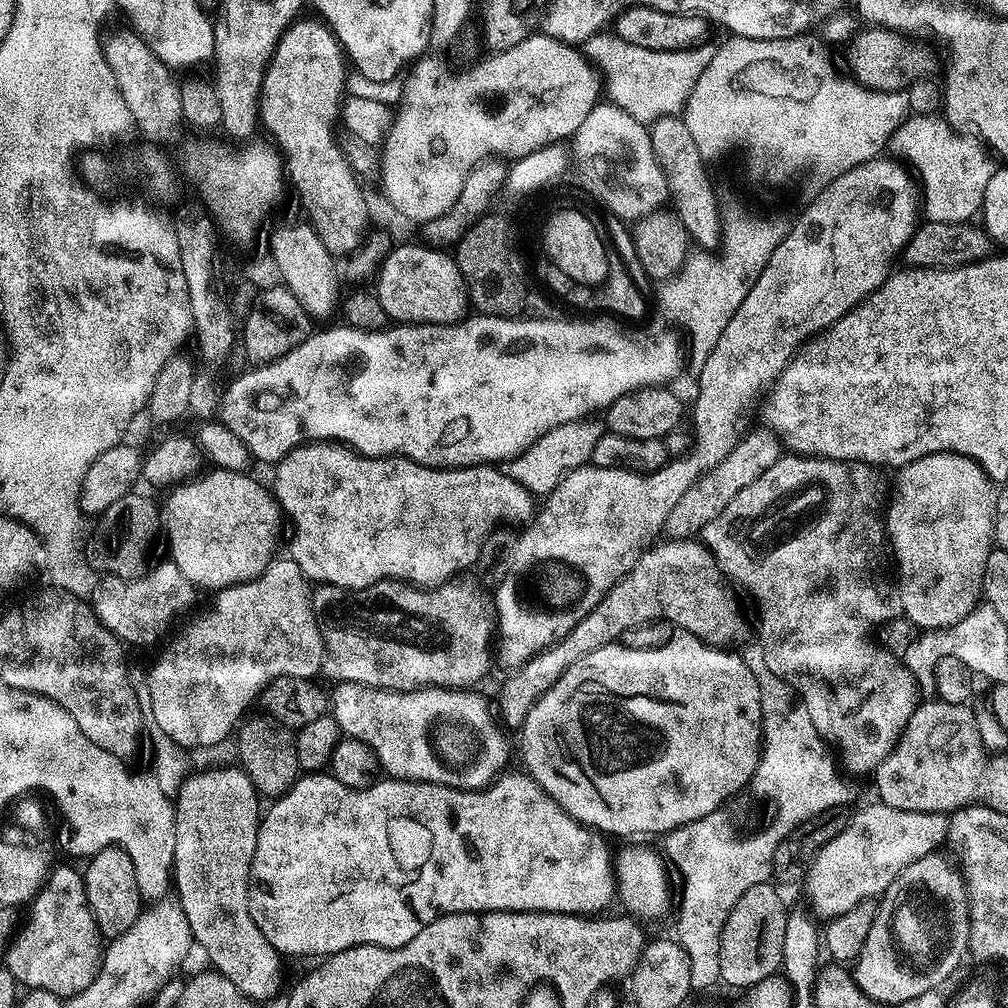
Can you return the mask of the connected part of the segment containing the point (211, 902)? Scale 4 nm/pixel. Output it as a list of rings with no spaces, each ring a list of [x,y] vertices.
[[[239,766],[233,768],[208,768],[205,772],[193,771],[183,782],[181,788],[177,790],[174,797],[174,807],[176,817],[174,818],[174,858],[172,859],[172,884],[174,885],[174,899],[179,904],[180,909],[186,914],[186,922],[190,922],[190,930],[192,931],[193,941],[208,955],[208,960],[215,971],[220,972],[226,978],[230,978],[230,982],[234,982],[234,986],[238,986],[238,990],[242,990],[242,994],[246,994],[253,1002],[260,1000],[268,1000],[280,988],[280,960],[281,953],[276,951],[274,946],[270,946],[270,942],[266,938],[266,934],[262,934],[262,930],[258,930],[258,926],[254,922],[254,918],[250,918],[250,906],[248,905],[248,879],[250,878],[250,866],[254,858],[254,850],[258,846],[258,830],[262,819],[262,797],[256,791],[254,782],[250,782],[250,778],[245,774],[244,769]]]

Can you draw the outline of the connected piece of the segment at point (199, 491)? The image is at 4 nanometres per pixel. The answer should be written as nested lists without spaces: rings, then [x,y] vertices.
[[[213,467],[177,483],[173,491],[162,500],[162,532],[168,535],[168,552],[171,563],[186,574],[188,581],[197,589],[219,590],[236,584],[250,583],[266,571],[268,564],[277,555],[276,543],[280,540],[280,503],[267,487],[264,488],[252,474],[231,472]]]

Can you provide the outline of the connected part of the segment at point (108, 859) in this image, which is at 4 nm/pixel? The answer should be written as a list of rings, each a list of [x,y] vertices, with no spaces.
[[[115,846],[104,848],[98,854],[94,854],[82,868],[84,877],[84,889],[86,890],[86,902],[92,911],[92,918],[96,923],[96,929],[100,931],[105,941],[116,940],[140,916],[142,901],[138,890],[138,878],[134,878],[134,864],[122,849]]]

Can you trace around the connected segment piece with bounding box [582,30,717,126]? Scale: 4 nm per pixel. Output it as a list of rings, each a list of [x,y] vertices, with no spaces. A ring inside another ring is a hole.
[[[601,30],[584,41],[582,51],[597,67],[604,66],[608,71],[608,80],[606,76],[607,99],[622,110],[626,110],[626,114],[634,117],[639,124],[648,126],[662,116],[675,116],[683,113],[684,103],[690,98],[690,90],[694,90],[694,82],[698,82],[702,70],[706,70],[706,66],[710,66],[710,58],[714,58],[716,53],[717,45],[708,43],[704,42],[690,48],[679,48],[676,52],[646,50],[642,46],[634,46],[630,42],[618,38],[615,31]]]

